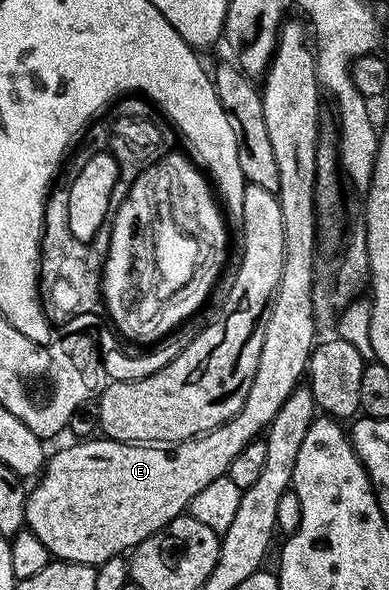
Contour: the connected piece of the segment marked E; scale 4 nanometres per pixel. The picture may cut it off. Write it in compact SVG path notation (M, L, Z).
M288 20L281 26L280 34L276 38L276 50L272 53L272 62L262 78L267 135L270 136L271 151L274 152L275 163L278 164L278 188L274 193L278 200L278 208L282 208L282 277L278 280L278 288L273 293L268 308L266 336L262 336L262 356L258 356L258 368L254 372L250 392L234 417L198 438L186 438L182 442L167 446L113 442L107 436L96 436L91 440L77 440L70 448L55 451L45 461L43 471L35 483L37 486L33 485L29 489L26 500L27 529L32 530L34 536L42 540L42 544L46 544L53 559L98 567L106 560L127 555L135 550L138 544L142 544L142 540L154 536L154 532L170 524L170 520L181 517L187 511L190 500L194 500L194 496L198 496L198 492L202 492L206 484L225 477L234 456L238 456L238 452L242 452L246 444L250 444L267 431L274 416L278 416L278 408L286 404L286 396L290 396L290 392L294 392L294 388L301 385L305 377L310 356L318 345L318 327L314 316L314 296L318 292L314 176L318 140L322 129L322 87L316 78L316 55L310 45L305 23L300 22Z

